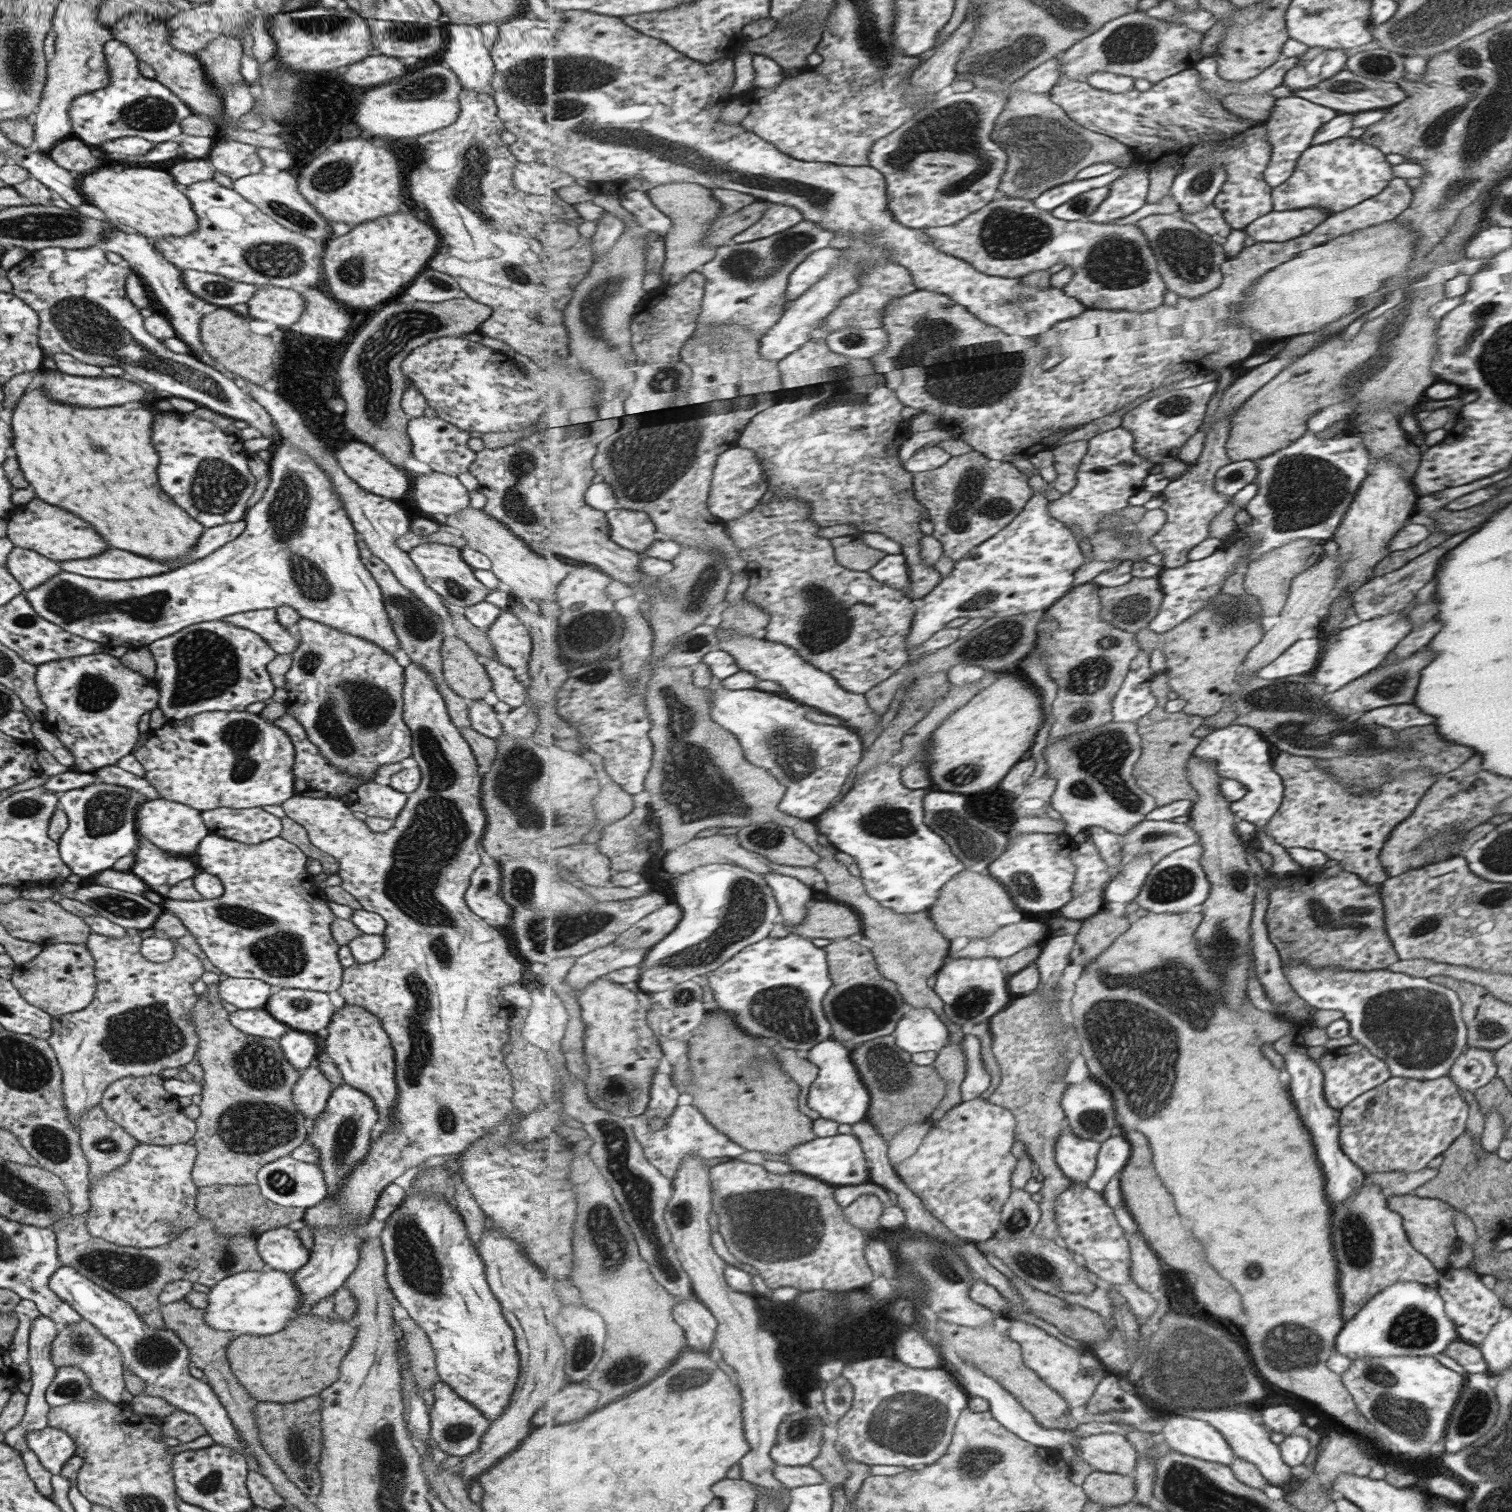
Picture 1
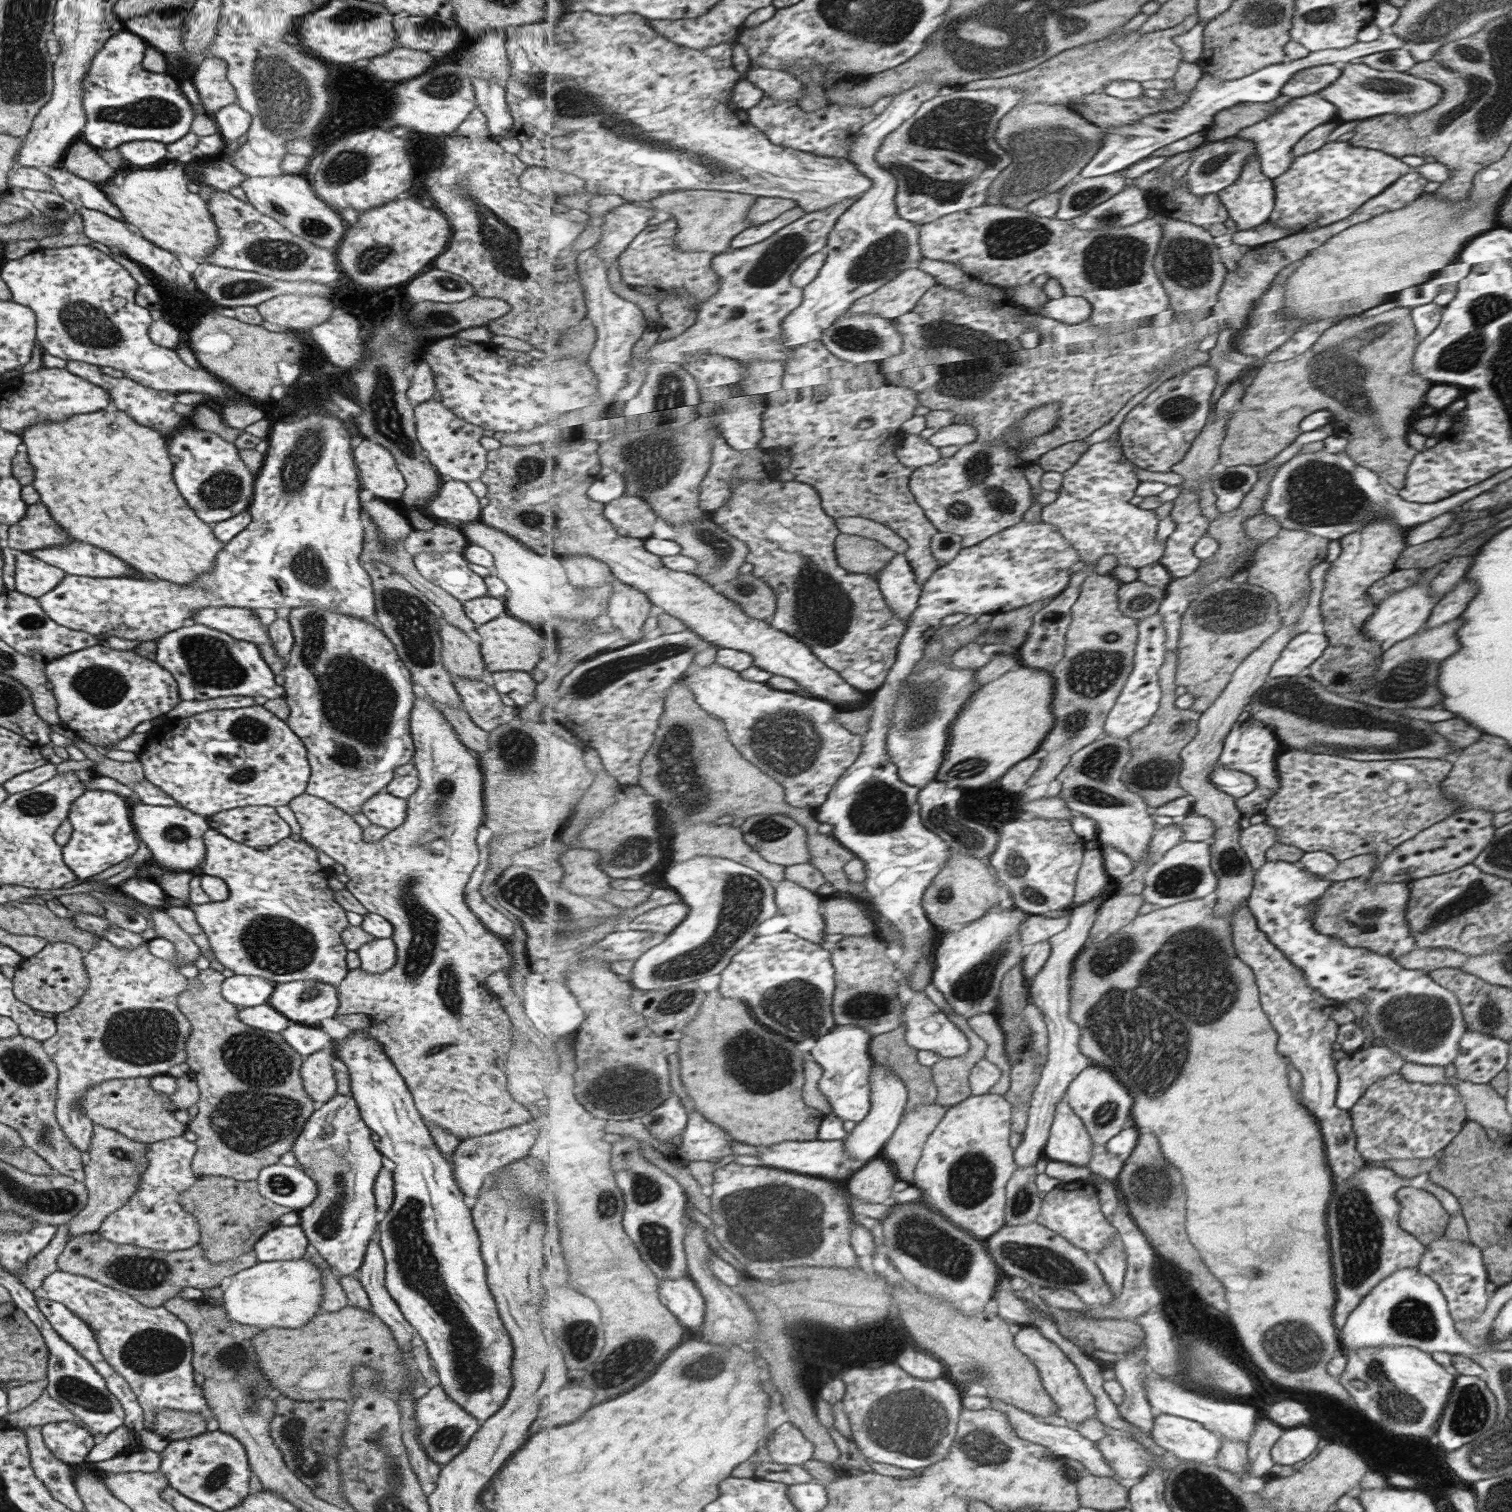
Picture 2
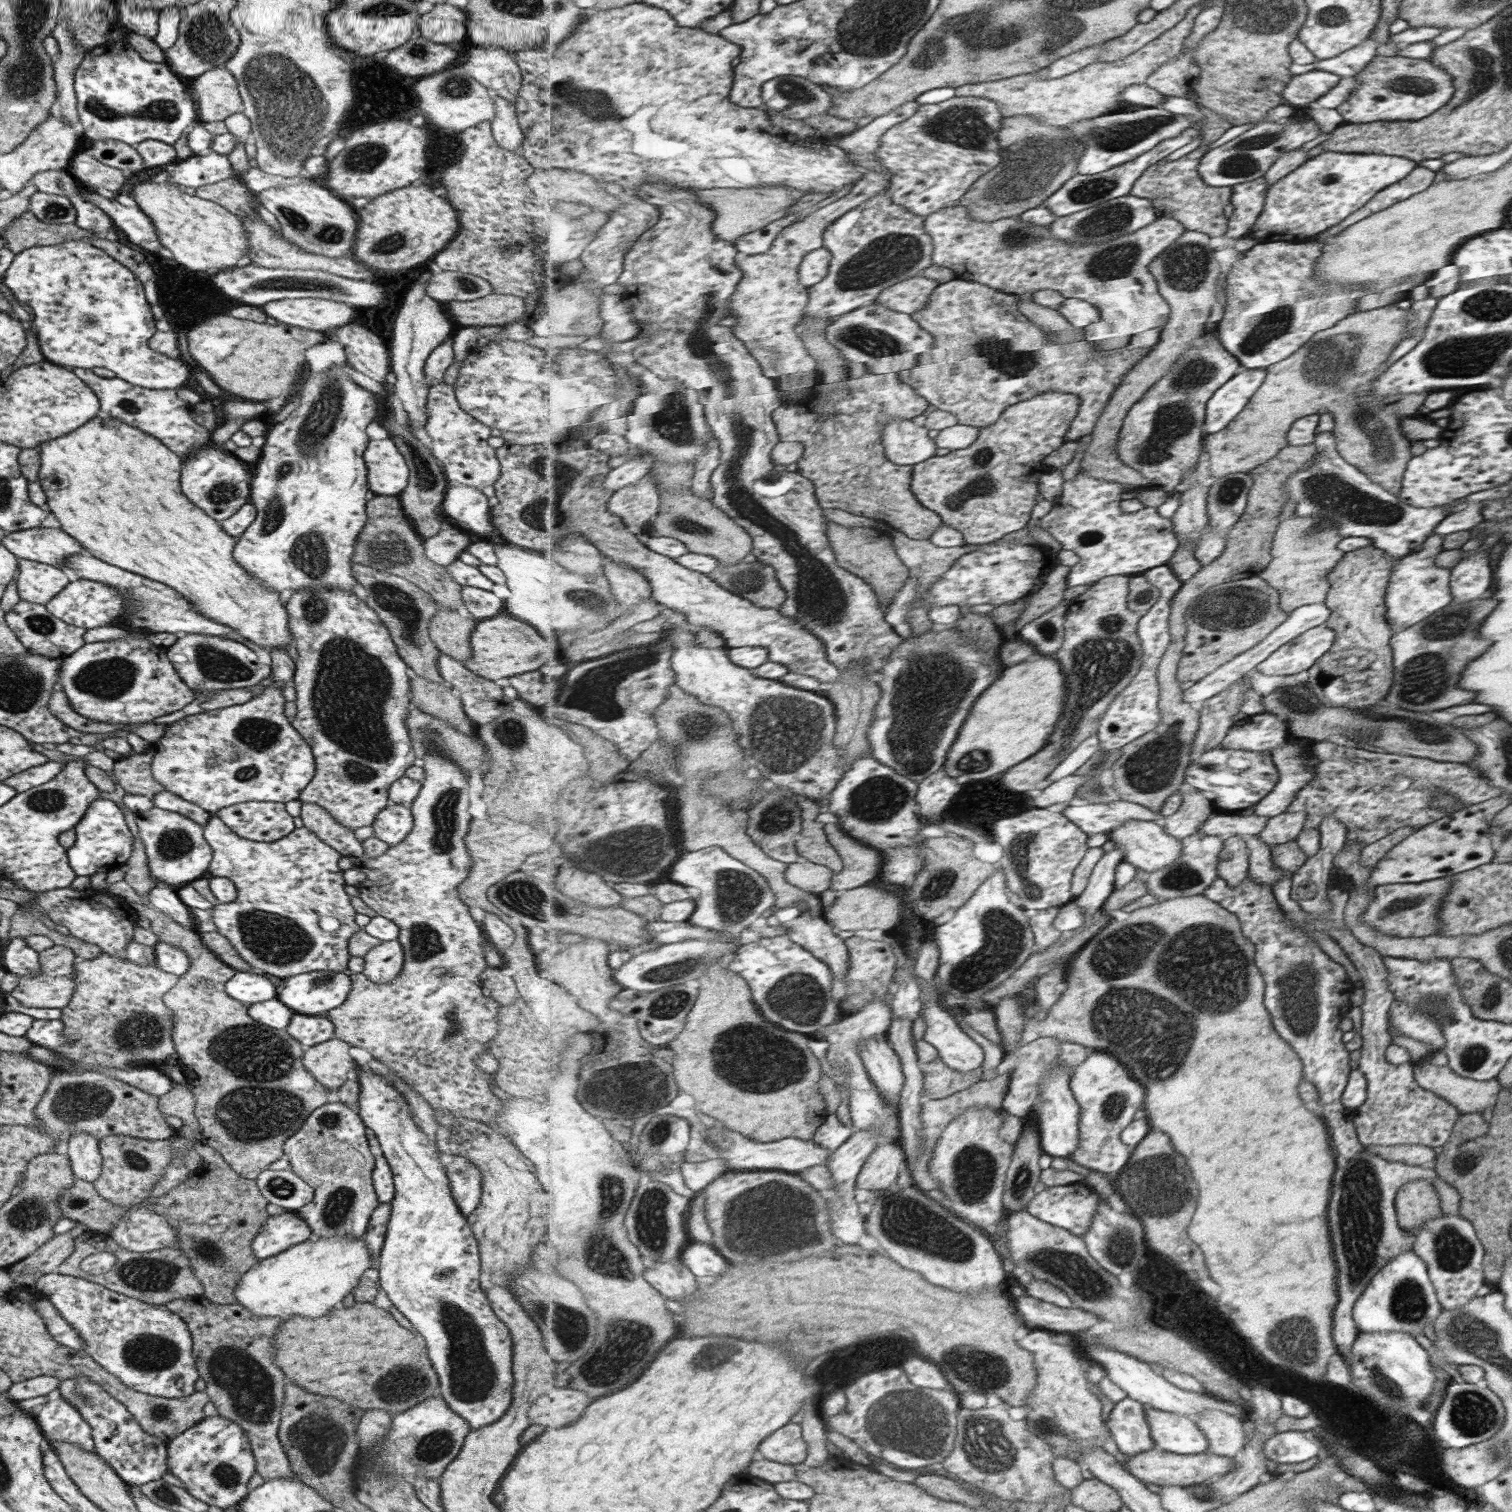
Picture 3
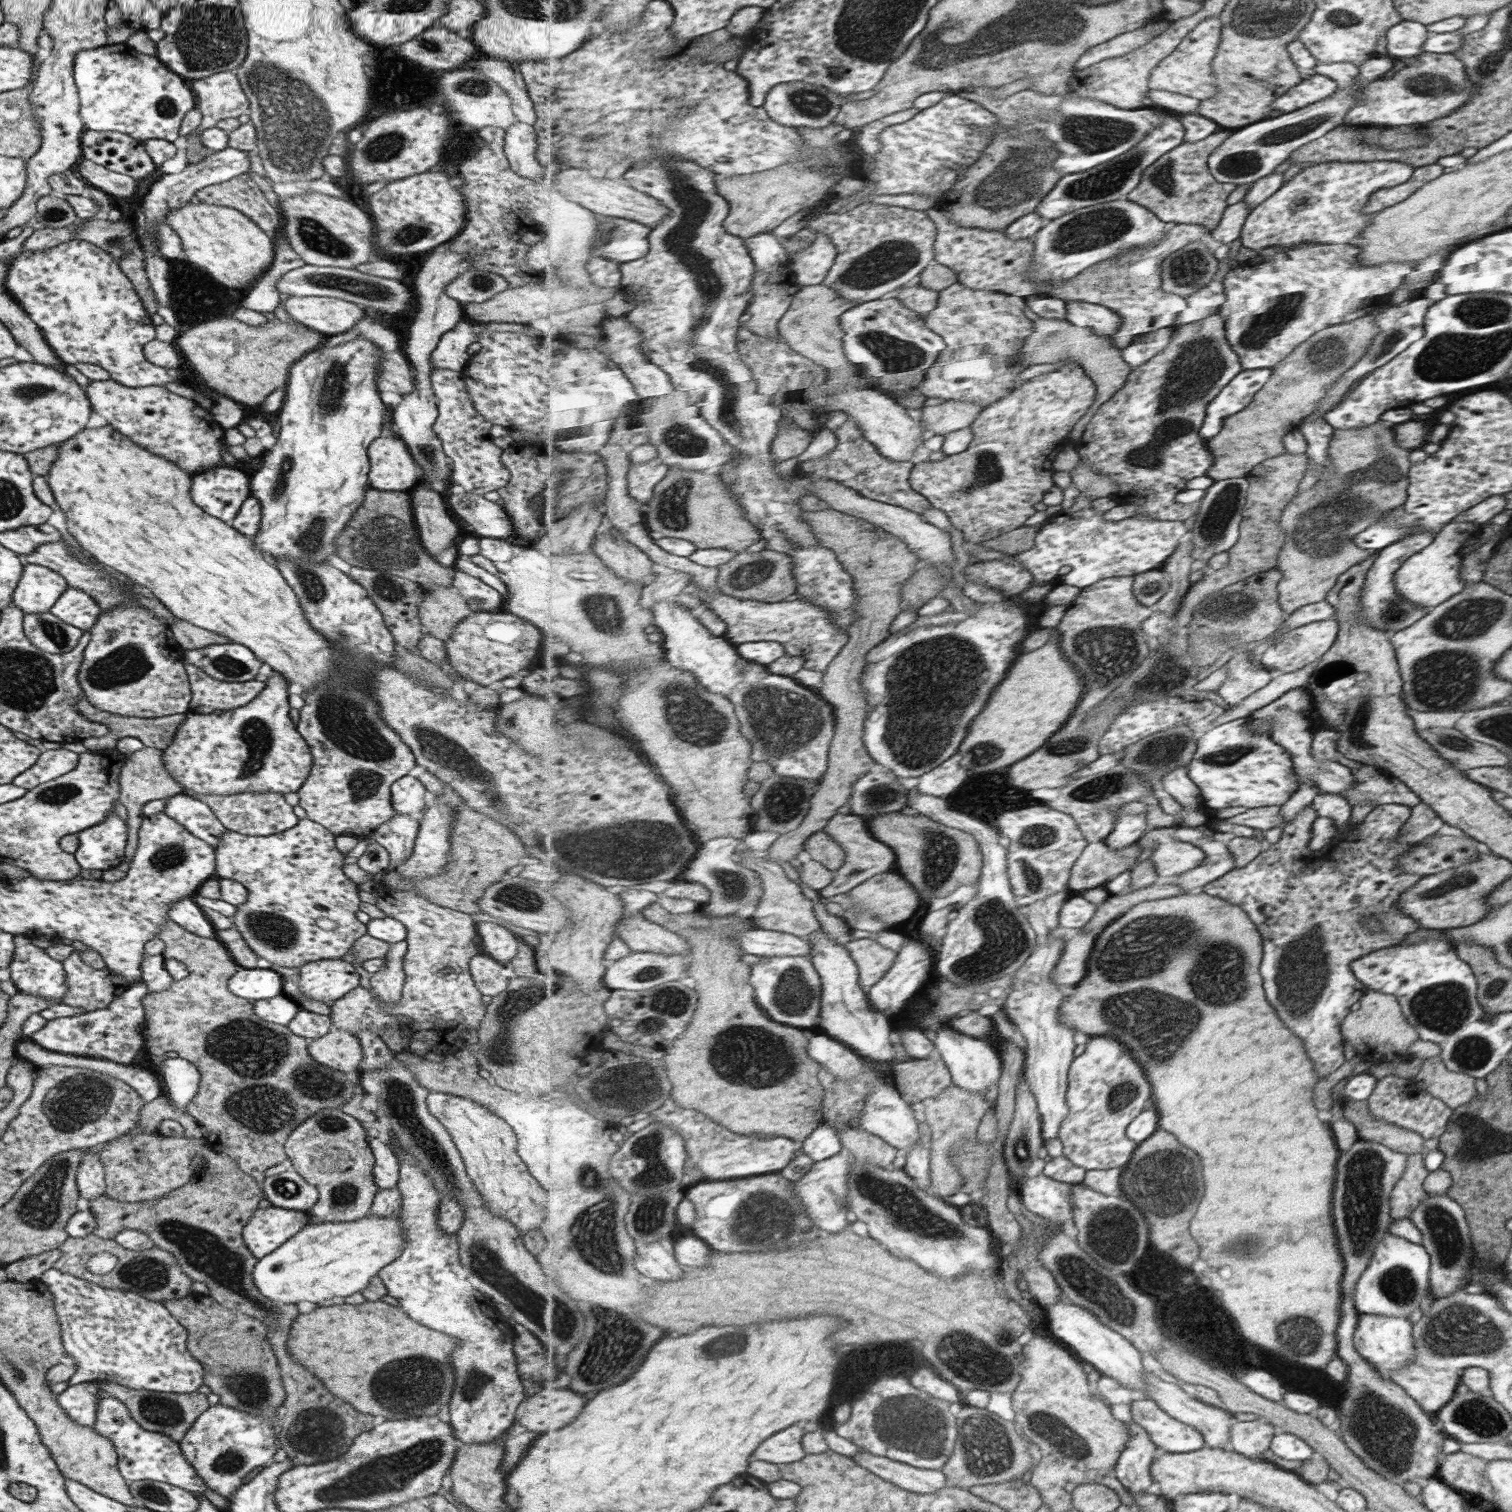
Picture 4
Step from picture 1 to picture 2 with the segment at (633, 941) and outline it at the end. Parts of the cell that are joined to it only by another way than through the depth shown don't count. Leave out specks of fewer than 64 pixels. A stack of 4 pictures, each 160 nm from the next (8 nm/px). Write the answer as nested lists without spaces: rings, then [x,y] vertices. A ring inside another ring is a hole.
[[[685,902],[659,906],[653,911],[644,912],[630,921],[627,930],[647,930],[657,934],[673,933],[687,918],[690,908]]]

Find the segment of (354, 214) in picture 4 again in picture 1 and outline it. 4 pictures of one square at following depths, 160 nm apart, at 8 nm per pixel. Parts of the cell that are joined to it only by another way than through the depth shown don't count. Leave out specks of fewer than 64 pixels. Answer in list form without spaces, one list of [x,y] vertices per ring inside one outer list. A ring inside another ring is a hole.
[[[281,170],[276,174],[263,174],[259,171],[257,174],[241,176],[232,182],[230,188],[291,232],[301,233],[321,244],[330,236],[329,222],[297,192],[296,178],[289,170]]]

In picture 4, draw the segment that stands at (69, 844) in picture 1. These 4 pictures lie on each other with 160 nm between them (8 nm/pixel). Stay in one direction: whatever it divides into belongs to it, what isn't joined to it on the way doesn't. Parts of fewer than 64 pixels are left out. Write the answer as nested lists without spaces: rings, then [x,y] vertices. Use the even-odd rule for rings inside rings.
[[[112,811],[103,822],[76,833],[78,845],[73,860],[81,869],[105,871],[123,861],[126,825]]]

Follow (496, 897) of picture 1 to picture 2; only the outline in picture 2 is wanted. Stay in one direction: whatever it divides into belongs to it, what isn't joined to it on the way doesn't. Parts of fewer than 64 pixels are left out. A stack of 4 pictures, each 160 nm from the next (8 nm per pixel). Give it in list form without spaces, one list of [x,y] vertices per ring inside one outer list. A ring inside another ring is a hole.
[[[479,888],[464,894],[464,902],[468,910],[481,921],[481,925],[485,926],[485,929],[493,935],[499,936],[503,940],[511,936],[513,923],[483,900],[479,894]]]

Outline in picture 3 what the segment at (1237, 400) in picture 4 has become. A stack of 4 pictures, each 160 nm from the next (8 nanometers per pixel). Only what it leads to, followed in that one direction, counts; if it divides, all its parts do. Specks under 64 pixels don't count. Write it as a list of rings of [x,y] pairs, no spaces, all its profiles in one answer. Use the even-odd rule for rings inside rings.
[[[1244,369],[1233,376],[1233,380],[1225,384],[1225,388],[1219,388],[1217,396],[1209,400],[1208,420],[1202,431],[1207,435],[1224,431],[1231,418],[1243,410],[1245,402],[1263,382],[1265,375],[1265,369]]]

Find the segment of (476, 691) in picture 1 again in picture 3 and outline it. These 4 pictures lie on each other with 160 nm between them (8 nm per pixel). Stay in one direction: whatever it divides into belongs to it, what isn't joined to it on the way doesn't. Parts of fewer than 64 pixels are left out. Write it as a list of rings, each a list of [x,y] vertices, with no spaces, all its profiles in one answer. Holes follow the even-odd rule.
[[[437,606],[436,613],[428,622],[428,637],[433,641],[439,652],[445,653],[449,658],[463,664],[471,658],[468,636],[474,627],[474,623],[475,621],[471,618],[461,617],[457,611]]]

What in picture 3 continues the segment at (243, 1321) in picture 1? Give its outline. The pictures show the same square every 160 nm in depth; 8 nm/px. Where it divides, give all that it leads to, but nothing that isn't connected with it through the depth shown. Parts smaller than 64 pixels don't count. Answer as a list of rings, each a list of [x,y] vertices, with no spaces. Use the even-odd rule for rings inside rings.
[[[341,1235],[327,1238],[312,1236],[279,1254],[253,1263],[238,1280],[238,1285],[234,1288],[234,1297],[237,1299],[237,1304],[260,1317],[277,1318],[281,1322],[285,1321],[285,1316],[315,1318],[336,1308],[341,1300],[355,1288],[361,1274],[369,1268],[372,1268],[372,1256],[363,1236]]]

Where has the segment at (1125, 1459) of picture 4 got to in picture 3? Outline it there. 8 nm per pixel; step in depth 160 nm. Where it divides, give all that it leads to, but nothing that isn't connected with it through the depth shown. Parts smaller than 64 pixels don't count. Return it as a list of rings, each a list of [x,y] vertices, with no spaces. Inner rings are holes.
[[[1129,1396],[1114,1405],[1107,1428],[1121,1453],[1139,1454],[1156,1447],[1147,1421],[1147,1407]]]

